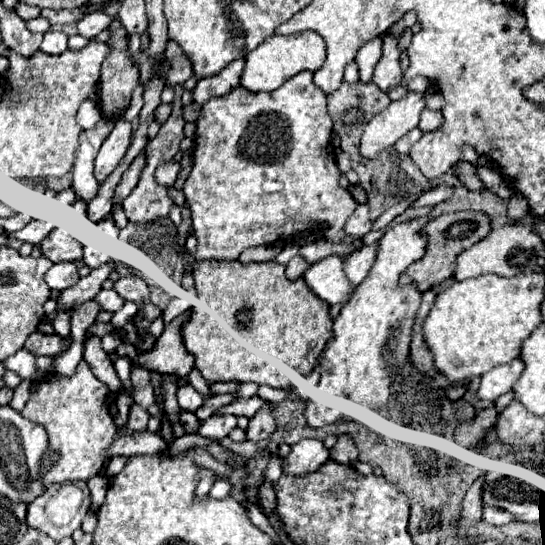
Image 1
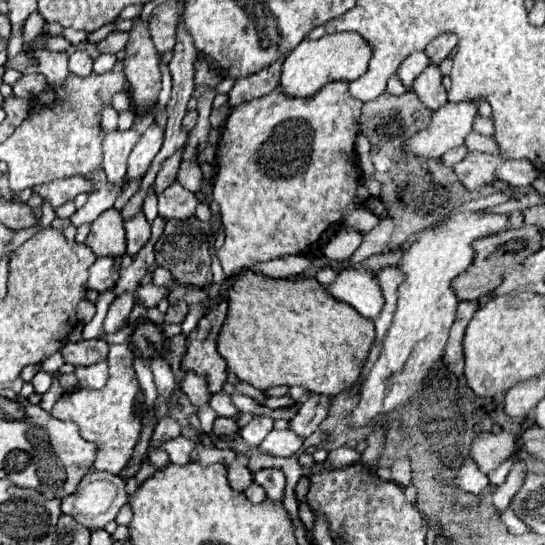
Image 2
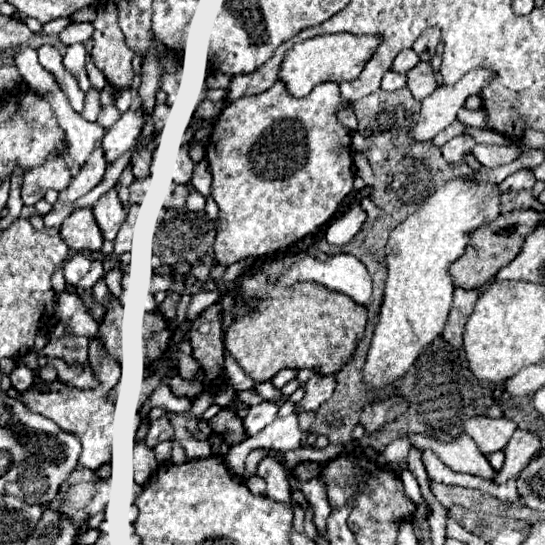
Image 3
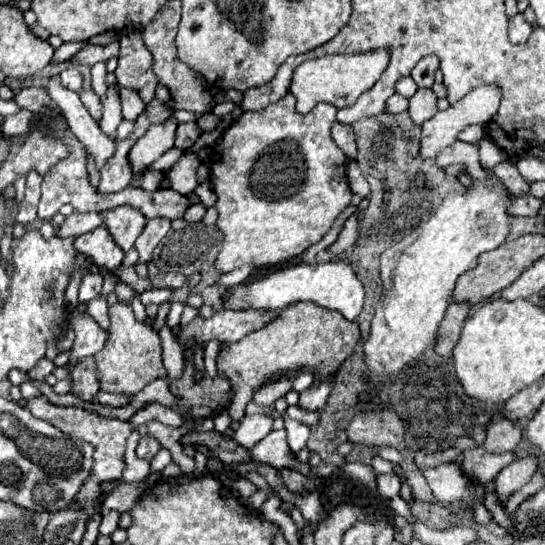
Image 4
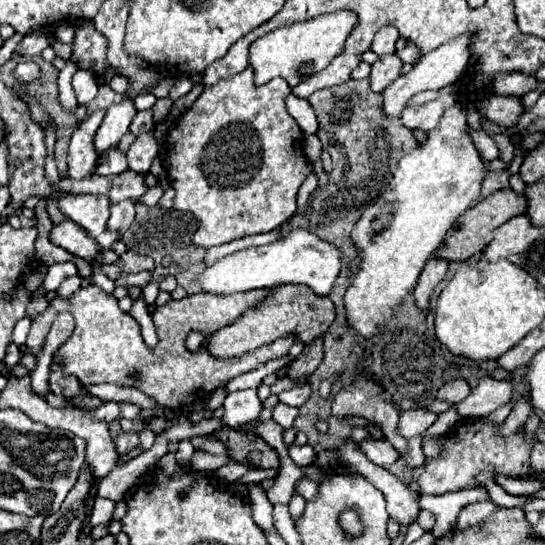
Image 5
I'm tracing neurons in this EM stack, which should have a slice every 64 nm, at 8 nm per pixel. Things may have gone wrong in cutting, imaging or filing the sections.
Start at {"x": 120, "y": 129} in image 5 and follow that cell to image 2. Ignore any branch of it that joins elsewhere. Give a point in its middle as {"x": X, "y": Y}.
{"x": 142, "y": 154}

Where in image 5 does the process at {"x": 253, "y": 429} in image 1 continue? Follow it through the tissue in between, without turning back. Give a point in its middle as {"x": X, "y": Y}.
{"x": 311, "y": 359}

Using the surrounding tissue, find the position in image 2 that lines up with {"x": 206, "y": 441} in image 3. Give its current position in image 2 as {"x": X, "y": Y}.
{"x": 207, "y": 447}

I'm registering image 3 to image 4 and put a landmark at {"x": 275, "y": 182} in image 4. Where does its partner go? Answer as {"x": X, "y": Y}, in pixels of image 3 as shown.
{"x": 272, "y": 164}

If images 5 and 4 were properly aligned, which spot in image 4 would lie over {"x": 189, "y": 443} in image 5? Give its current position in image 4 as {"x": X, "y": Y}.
{"x": 207, "y": 459}

